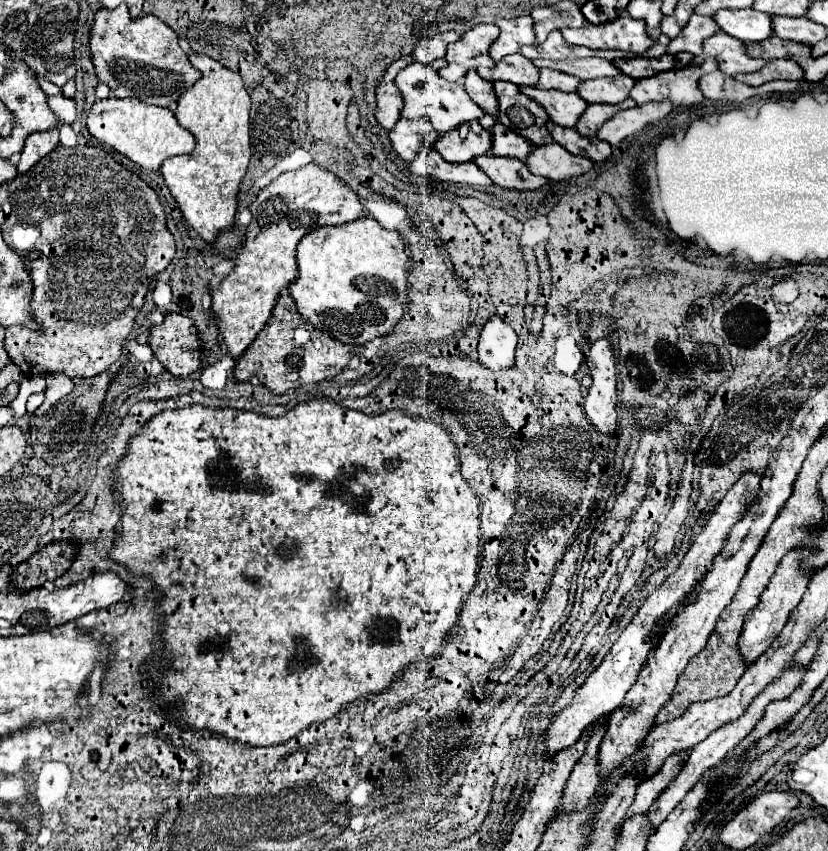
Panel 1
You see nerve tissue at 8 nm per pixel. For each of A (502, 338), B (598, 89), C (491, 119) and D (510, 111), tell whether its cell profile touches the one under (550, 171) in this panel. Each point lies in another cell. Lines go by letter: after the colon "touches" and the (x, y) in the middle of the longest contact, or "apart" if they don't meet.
A: apart
B: apart
C: apart
D: touches (544, 144)

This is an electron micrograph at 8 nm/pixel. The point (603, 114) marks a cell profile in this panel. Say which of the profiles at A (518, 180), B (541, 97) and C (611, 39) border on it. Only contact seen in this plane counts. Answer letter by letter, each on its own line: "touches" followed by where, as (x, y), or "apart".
A: apart
B: touches (581, 115)
C: apart

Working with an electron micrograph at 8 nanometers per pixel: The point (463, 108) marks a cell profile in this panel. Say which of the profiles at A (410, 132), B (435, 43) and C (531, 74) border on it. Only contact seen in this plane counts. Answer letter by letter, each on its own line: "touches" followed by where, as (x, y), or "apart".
A: touches (423, 117)
B: touches (421, 62)
C: apart

